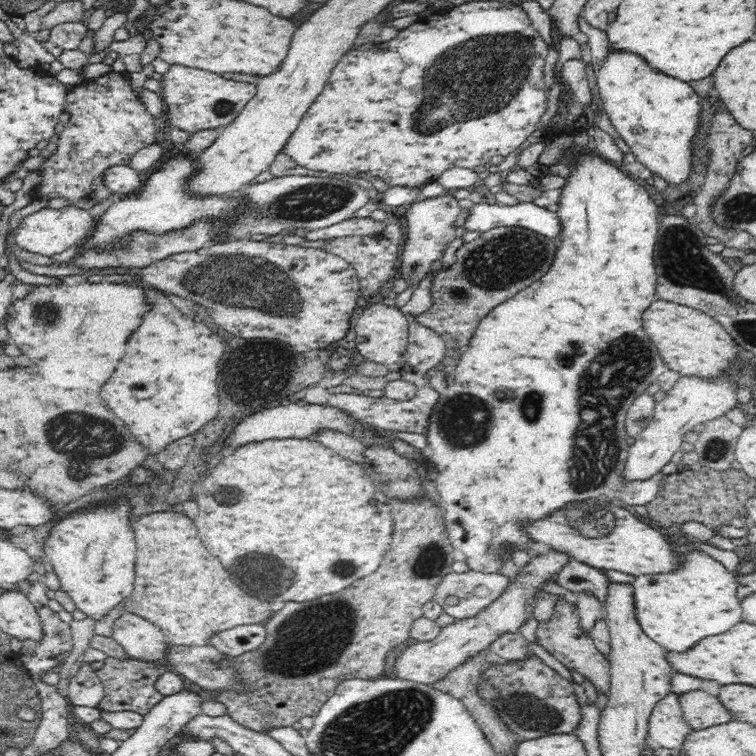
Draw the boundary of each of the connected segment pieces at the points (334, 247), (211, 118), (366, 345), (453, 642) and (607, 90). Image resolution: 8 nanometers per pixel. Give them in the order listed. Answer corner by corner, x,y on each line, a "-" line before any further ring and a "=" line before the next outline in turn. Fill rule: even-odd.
347,236
324,240
324,244
318,249
344,259
346,264
357,272
361,277
359,299
362,303
368,297
377,294
378,290
389,280
392,272
400,267
401,256
398,252
402,249
402,245
394,244
384,236
=
170,65
169,69
161,80
160,90
162,100
166,102
166,124
188,133
228,126
257,91
255,82
228,80
212,72
180,65
=
372,304
356,319
356,350
367,360
397,368
408,345
409,328
404,313
394,306
=
549,548
548,552
537,555
520,568
519,572
510,578
510,582
506,584
504,592
486,608
482,608
476,616
472,618
458,619
456,622
445,626
441,629
440,634
434,640
428,642
417,642
410,645
400,656
397,656
395,663
394,675
399,678
406,678
412,682
420,682
422,684
434,684
449,675
455,668
462,666
468,659
479,655
482,651
487,652
492,641
498,640
499,636
506,633
518,633
520,627
533,617
533,608
536,604
539,594
544,591
542,588
548,582
557,582
557,576
560,571
572,560
568,554
559,552
553,548
=
610,51
600,65
595,77
601,107
636,161
668,185
686,182
693,171
692,139
698,130
700,96
690,83
655,72
634,53

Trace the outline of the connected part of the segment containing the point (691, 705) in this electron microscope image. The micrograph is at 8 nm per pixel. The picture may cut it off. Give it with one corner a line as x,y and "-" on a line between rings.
701,689
679,695
679,703
684,720
692,731
704,730
734,720
719,697

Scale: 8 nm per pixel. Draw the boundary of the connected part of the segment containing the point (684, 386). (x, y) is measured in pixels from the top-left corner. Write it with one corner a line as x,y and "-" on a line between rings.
681,376
667,396
655,405
650,424
638,436
631,438
622,472
624,481
645,481
658,475
671,462
673,454
680,450
682,438
687,432
698,424
725,416
738,402
734,383
728,379
706,381
698,377

